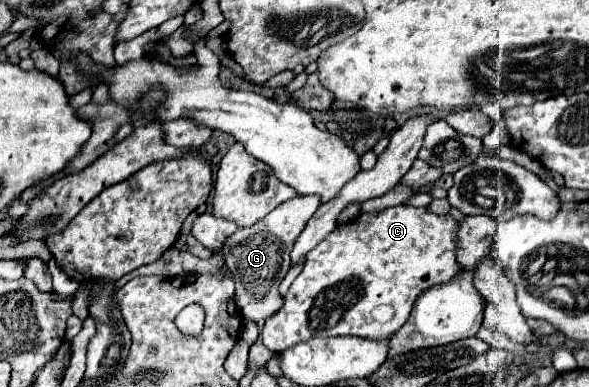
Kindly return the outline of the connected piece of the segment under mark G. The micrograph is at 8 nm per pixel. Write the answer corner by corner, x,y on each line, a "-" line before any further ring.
298,195
288,202
282,202
282,206
274,208
266,218
262,218
254,226
236,230
222,244
224,264
230,270
236,284
234,302
244,318
262,326
266,318
270,318
272,314
278,312
278,308
282,308
284,298
280,296
278,286
290,270
290,250
298,234
304,230
306,222
318,210
318,206
320,206
318,195

